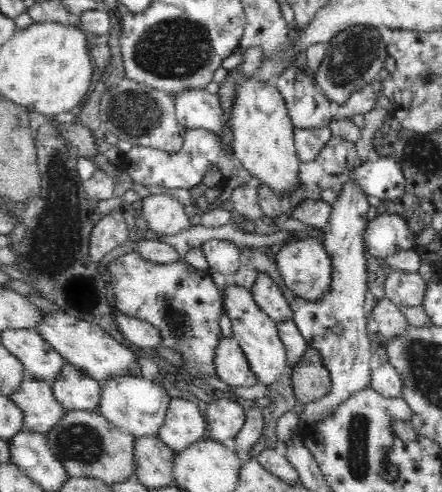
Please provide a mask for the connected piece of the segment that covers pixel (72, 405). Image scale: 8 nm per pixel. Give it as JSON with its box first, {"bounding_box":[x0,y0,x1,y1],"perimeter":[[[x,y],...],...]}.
{"bounding_box":[51,362,101,413],"perimeter":[[[65,362],[51,389],[64,413],[73,410],[97,410],[101,385],[85,371]]]}

